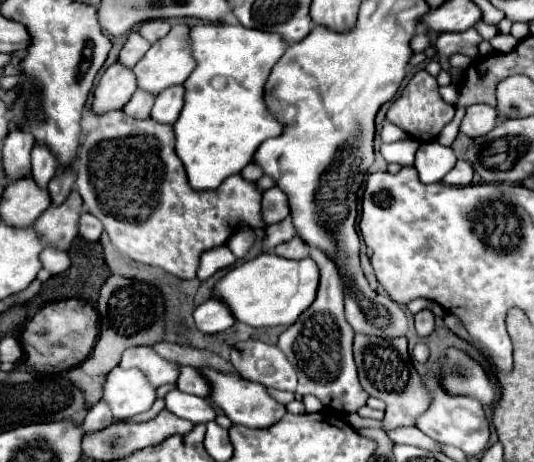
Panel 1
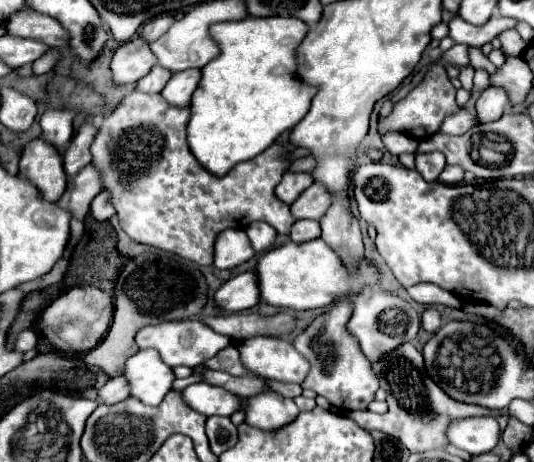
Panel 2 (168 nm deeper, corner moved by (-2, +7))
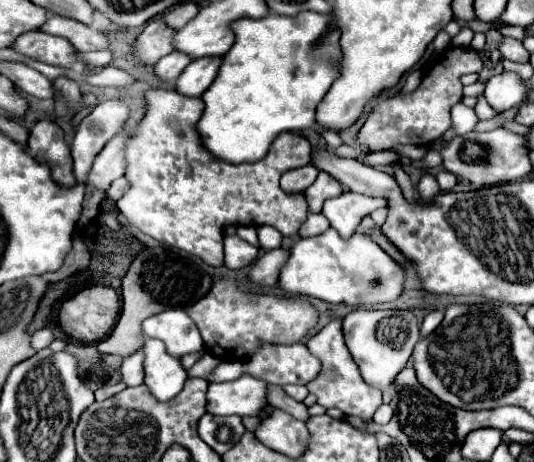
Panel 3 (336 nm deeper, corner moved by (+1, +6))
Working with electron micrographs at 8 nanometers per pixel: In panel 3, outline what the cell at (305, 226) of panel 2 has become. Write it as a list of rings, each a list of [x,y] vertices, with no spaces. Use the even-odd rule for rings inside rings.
[[[311,213],[307,217],[307,221],[301,225],[299,229],[299,235],[301,237],[313,237],[313,235],[321,235],[329,229],[329,221],[323,213]]]

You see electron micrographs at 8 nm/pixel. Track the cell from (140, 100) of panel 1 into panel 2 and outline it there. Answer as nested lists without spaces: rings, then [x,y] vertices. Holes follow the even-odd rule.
[[[154,66],[154,68],[136,84],[136,90],[148,92],[148,94],[158,94],[158,92],[162,92],[162,88],[164,88],[166,82],[170,80],[170,76],[172,76],[172,72],[168,72],[166,68]]]

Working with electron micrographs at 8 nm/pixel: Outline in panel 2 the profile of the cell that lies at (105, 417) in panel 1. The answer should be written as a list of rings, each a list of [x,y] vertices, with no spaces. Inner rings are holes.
[[[118,376],[118,378],[112,378],[108,380],[108,384],[104,388],[100,388],[100,394],[98,394],[98,402],[100,404],[106,404],[106,406],[112,406],[116,402],[122,402],[128,398],[128,384],[124,380],[124,376]]]

